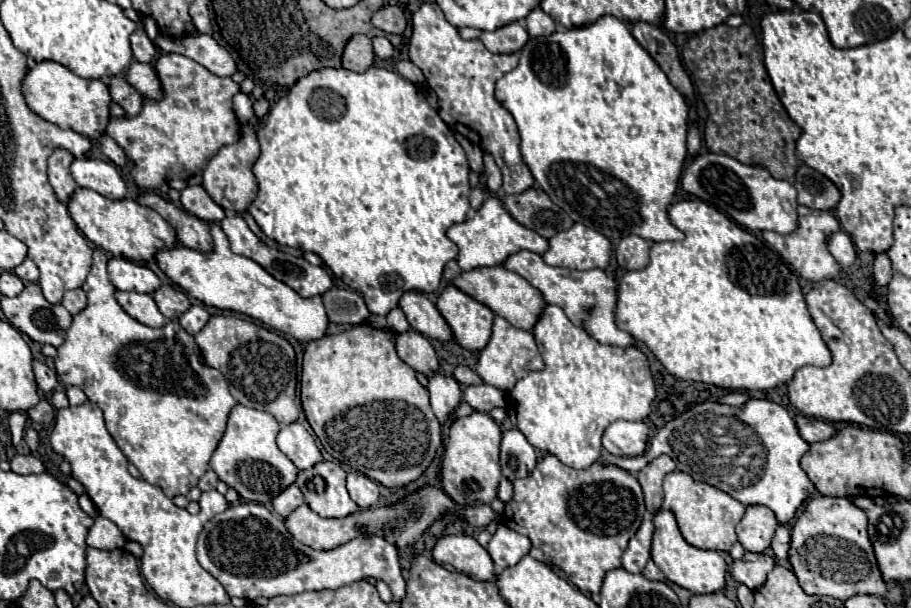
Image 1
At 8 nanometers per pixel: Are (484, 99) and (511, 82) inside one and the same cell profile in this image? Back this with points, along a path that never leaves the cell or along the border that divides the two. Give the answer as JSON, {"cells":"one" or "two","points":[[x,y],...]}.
{"cells":"two","points":[[519,52],[518,66],[513,71],[506,73],[496,83],[495,98],[514,117],[521,141]]}

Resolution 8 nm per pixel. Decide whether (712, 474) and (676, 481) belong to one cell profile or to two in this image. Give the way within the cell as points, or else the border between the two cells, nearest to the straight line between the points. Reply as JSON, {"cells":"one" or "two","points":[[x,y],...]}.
{"cells":"two","points":[[677,470],[691,475],[692,479],[696,481],[708,483],[708,485],[712,485],[712,487],[721,489],[724,493],[731,495]]}

